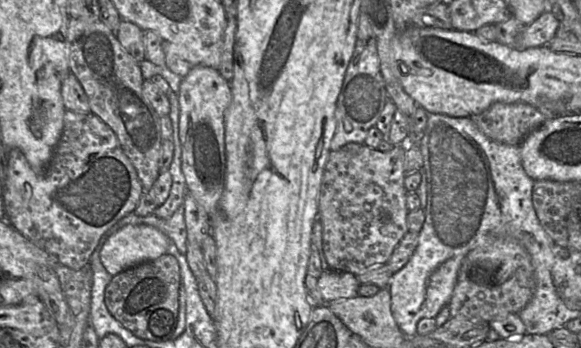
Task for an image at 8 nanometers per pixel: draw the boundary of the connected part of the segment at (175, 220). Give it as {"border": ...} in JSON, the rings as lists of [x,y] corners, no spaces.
{"border":[[[183,204],[175,211],[169,218],[159,218],[155,214],[148,215],[144,219],[135,217],[127,218],[119,224],[115,224],[110,231],[104,234],[99,240],[99,246],[96,252],[99,253],[109,236],[121,229],[125,225],[151,225],[163,233],[175,244],[180,253],[185,254],[187,251],[187,229],[184,219],[184,206]]]}

